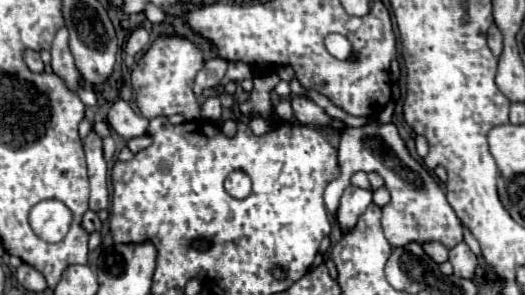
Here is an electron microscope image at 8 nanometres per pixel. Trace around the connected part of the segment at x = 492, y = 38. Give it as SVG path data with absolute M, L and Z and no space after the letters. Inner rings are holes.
M495 24L487 30L487 46L491 48L491 52L493 52L495 56L499 56L501 50L503 50L503 38L501 38L501 32L497 30Z

